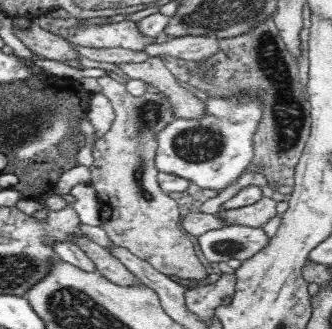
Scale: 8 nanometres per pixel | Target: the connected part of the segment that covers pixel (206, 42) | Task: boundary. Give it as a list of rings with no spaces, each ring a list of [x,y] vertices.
[[[183,35],[183,37],[170,36],[166,42],[145,45],[143,51],[149,56],[170,55],[177,59],[184,59],[187,63],[207,61],[217,51],[219,42],[217,38],[206,35]]]

